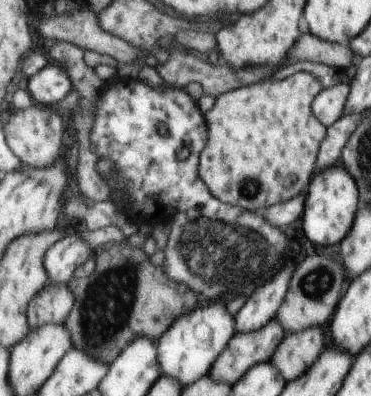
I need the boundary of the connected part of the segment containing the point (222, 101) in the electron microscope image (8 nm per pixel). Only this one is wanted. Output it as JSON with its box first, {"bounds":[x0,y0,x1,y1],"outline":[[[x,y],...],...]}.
{"bounds":[200,71,324,212],"outline":[[[298,71],[290,76],[276,82],[260,82],[260,84],[252,84],[252,86],[246,86],[246,88],[240,88],[240,90],[234,90],[234,92],[228,92],[228,94],[221,94],[217,99],[215,99],[213,107],[205,114],[207,117],[207,125],[209,126],[209,137],[208,146],[204,148],[201,154],[200,161],[200,176],[202,180],[208,184],[208,188],[212,188],[212,194],[224,202],[230,202],[230,204],[236,204],[236,206],[242,206],[242,208],[248,208],[250,212],[254,210],[266,210],[278,202],[284,202],[292,196],[296,196],[300,190],[306,188],[308,180],[310,180],[310,174],[312,174],[312,166],[316,166],[316,150],[318,150],[318,144],[324,136],[324,125],[320,124],[312,114],[310,114],[310,108],[312,106],[316,95],[319,94],[322,87],[319,81],[314,78],[310,73],[305,71]]]}

